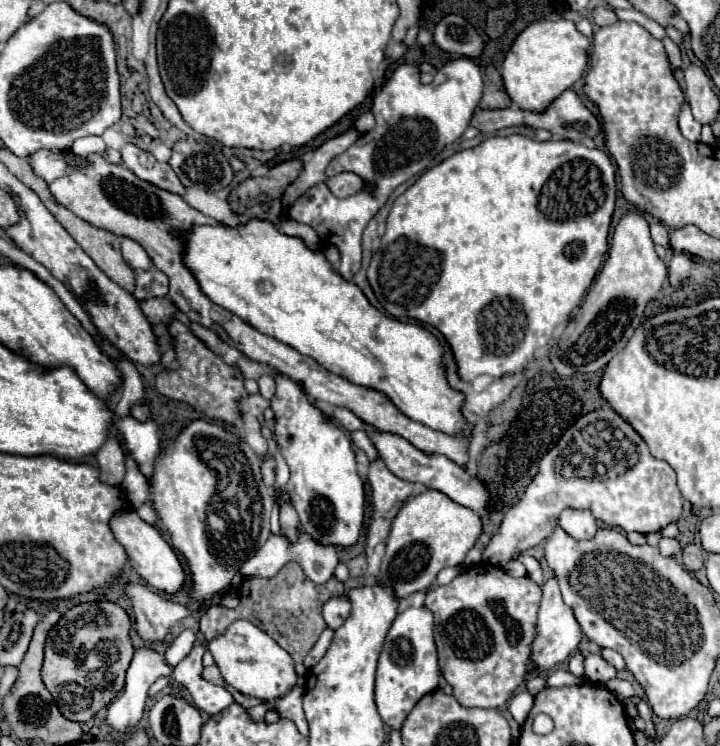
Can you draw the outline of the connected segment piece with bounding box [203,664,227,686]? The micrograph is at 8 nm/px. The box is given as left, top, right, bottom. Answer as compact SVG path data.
M213 664L213 666L203 668L203 678L205 678L205 680L209 680L209 682L213 682L213 684L227 686L227 684L225 684L225 680L223 680L223 676L221 676L221 672L219 672L219 668L217 668L215 664Z

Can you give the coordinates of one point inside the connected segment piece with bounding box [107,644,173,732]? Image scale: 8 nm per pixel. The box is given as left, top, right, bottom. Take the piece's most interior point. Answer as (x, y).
(147, 665)

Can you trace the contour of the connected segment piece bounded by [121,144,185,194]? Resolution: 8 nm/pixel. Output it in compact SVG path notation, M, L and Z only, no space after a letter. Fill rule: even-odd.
M127 144L121 150L123 156L123 166L129 168L135 176L139 176L141 180L159 186L167 192L175 192L175 194L183 194L185 188L179 182L179 178L175 176L175 172L171 170L169 164L161 164L153 158L153 154L137 148L135 144Z

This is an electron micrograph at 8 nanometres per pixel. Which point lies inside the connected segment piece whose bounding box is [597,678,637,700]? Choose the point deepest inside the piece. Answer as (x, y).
(624, 688)

